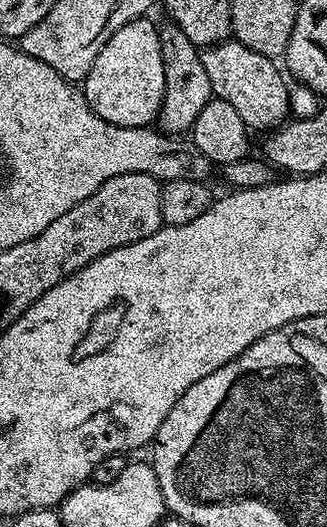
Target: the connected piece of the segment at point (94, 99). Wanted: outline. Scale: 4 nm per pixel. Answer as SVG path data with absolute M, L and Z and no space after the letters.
M138 18L119 26L83 81L83 91L91 110L115 126L147 128L158 119L164 102L164 68L160 53L158 25Z

